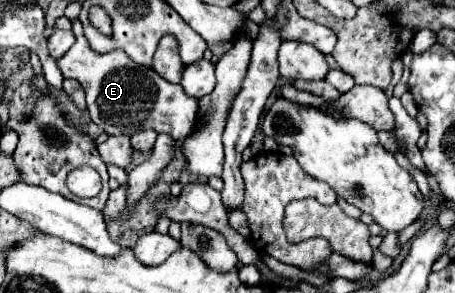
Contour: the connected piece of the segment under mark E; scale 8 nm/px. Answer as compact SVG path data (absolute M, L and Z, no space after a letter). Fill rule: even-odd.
M79 19L72 22L76 41L73 47L57 61L63 77L81 83L87 95L87 109L93 119L109 135L133 135L143 129L167 133L169 137L183 141L195 127L195 115L199 111L199 99L189 97L181 85L173 85L161 79L153 69L133 63L123 51L95 53L85 39L83 25Z

